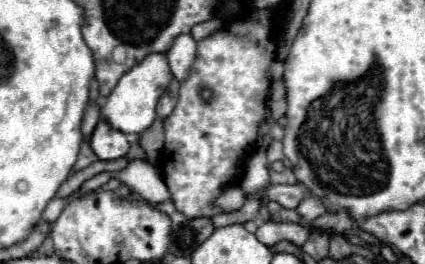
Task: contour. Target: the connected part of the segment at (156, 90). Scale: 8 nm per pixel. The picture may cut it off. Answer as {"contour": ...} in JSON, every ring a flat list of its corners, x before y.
{"contour":[[148,54,142,62,138,62,134,68,130,68,116,84,116,88,106,98,106,104,102,106,102,118,112,124,112,128,132,134,132,132,144,132,154,122,154,108,158,104,158,98,166,92,166,88,172,82,172,70,168,64,166,54]]}

